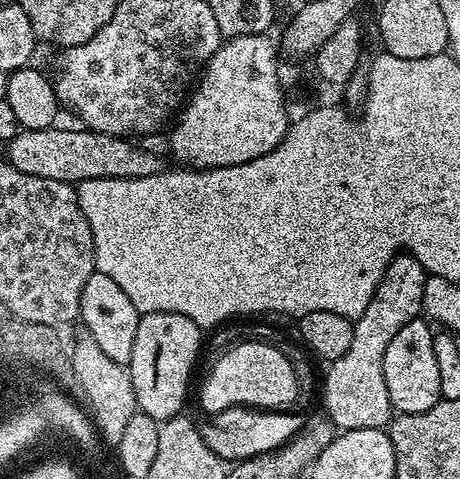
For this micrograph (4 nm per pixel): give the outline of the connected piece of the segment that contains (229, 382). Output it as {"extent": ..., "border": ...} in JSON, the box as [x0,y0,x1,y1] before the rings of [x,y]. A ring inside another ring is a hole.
{"extent":[200,339,297,415],"border":[[[255,339],[228,349],[212,365],[200,389],[200,405],[208,415],[236,405],[261,411],[280,411],[297,400],[295,367],[288,355]]]}

